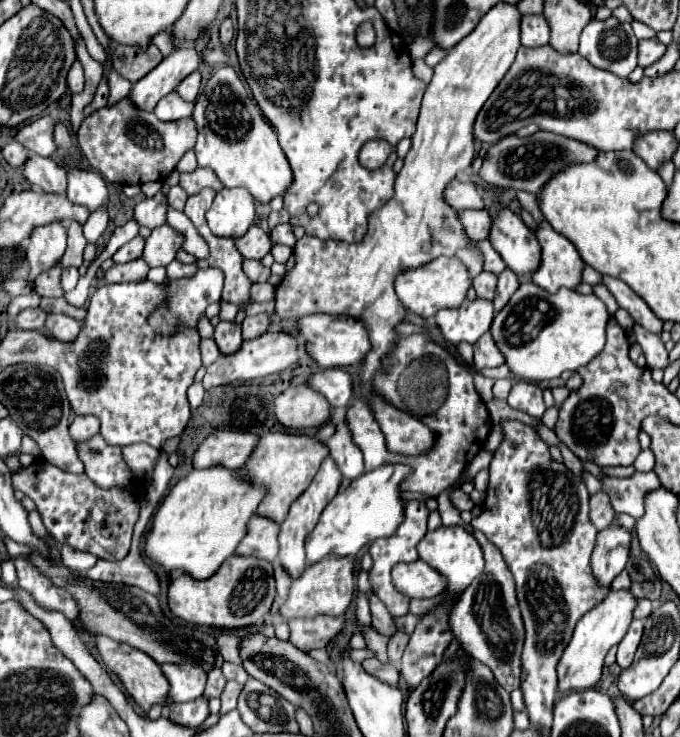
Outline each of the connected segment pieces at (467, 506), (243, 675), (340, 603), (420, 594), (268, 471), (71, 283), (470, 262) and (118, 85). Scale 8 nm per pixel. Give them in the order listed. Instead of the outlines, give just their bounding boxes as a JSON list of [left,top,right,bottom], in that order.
[[450,489,474,511],[221,662,249,684],[280,555,356,621],[392,559,446,599],[244,433,328,523],[62,267,78,293],[456,249,482,277],[108,73,132,105]]

